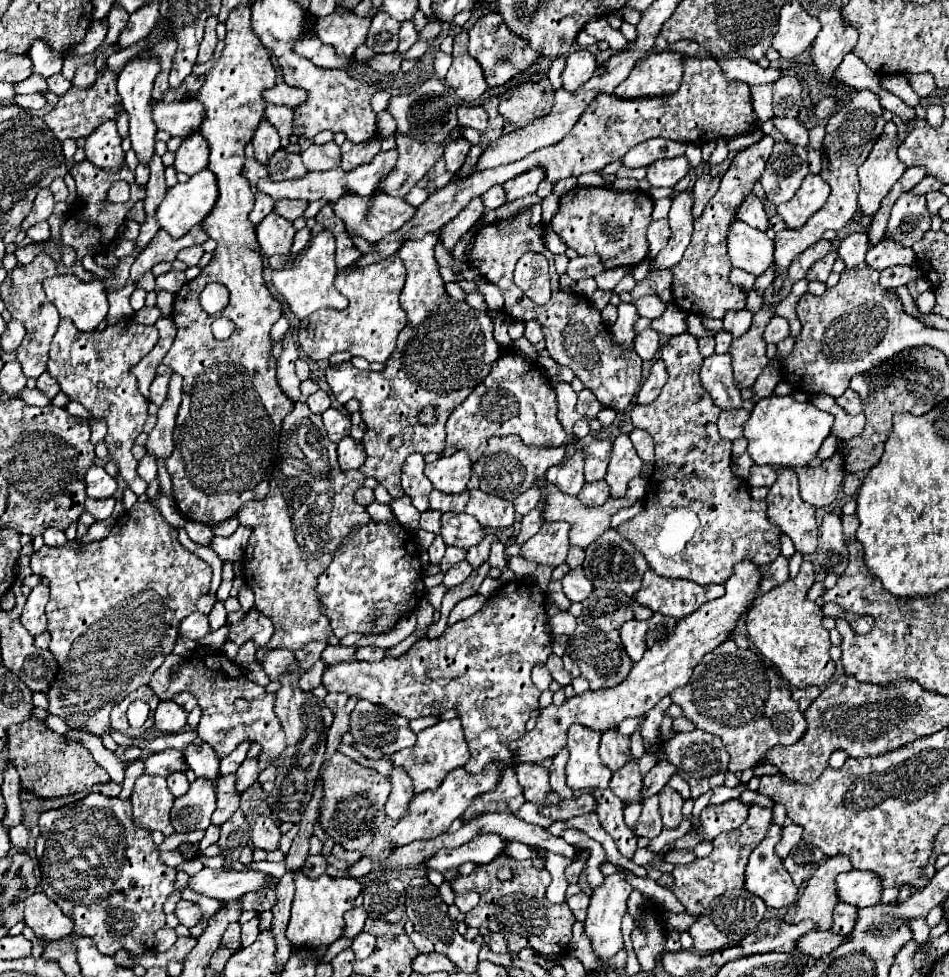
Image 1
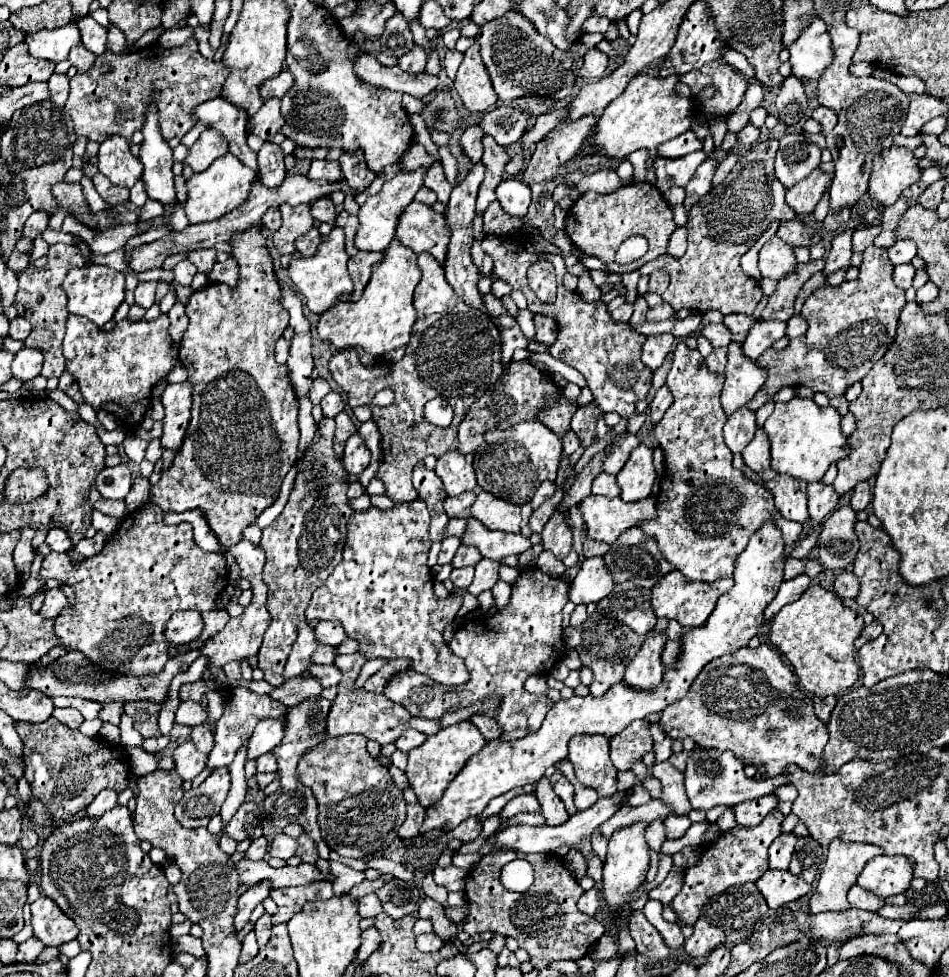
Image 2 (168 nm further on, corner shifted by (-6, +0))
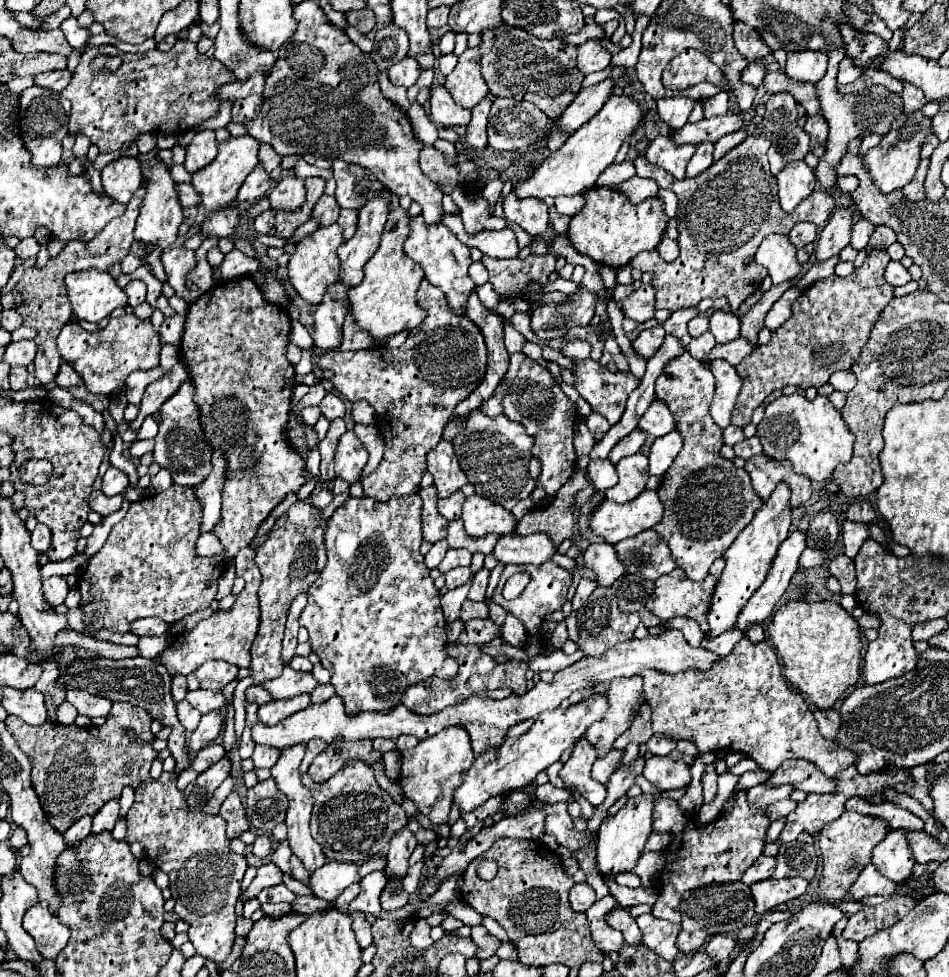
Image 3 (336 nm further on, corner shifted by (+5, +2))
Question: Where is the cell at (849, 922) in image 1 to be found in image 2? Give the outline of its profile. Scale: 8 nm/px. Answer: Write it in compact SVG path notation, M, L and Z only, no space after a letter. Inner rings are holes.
M857 885L849 891L847 899L849 899L851 907L855 907L855 909L863 909L863 911L879 911L879 909L885 905L883 899L875 897L873 893L869 893L869 891L865 891L865 889L857 887Z

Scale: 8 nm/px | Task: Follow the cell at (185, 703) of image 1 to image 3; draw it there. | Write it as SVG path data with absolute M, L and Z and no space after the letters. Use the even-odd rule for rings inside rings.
M176 675L176 677L172 677L172 697L176 699L176 701L182 701L184 697L186 697L186 677L182 677L182 675Z

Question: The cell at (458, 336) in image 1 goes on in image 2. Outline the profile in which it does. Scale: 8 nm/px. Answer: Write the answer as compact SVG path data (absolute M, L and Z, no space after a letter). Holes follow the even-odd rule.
M419 253L417 263L423 277L413 297L417 321L413 325L405 357L399 363L375 363L365 367L359 363L355 349L345 349L329 361L329 373L343 389L347 405L369 405L373 395L387 387L395 393L395 401L391 405L373 405L371 411L373 421L379 427L383 447L383 461L375 477L385 483L387 495L397 503L417 499L417 491L411 483L413 465L427 455L441 457L447 451L455 451L457 427L467 409L503 375L501 337L491 317L481 309L465 305L465 301L453 293L453 287L445 281L441 263L431 253ZM433 397L443 397L453 407L453 423L447 429L429 425L423 419L423 405Z

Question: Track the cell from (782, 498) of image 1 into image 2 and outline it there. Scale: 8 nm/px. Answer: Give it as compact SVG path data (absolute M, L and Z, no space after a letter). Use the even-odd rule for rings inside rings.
M779 475L773 481L765 483L769 491L775 495L775 505L785 519L799 521L807 527L809 513L807 513L807 495L805 495L805 481L789 475Z

